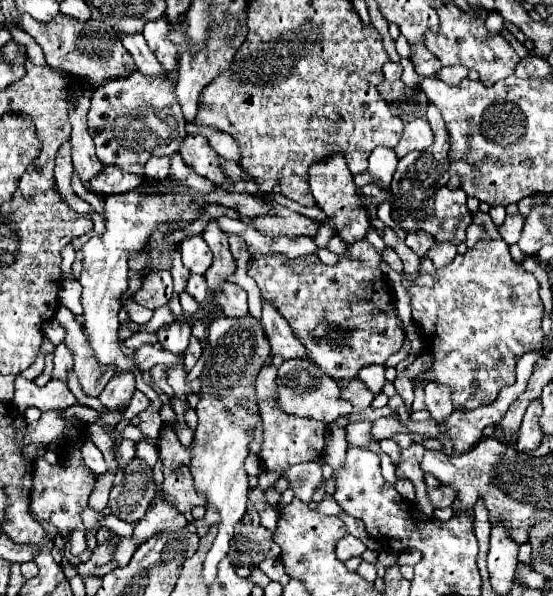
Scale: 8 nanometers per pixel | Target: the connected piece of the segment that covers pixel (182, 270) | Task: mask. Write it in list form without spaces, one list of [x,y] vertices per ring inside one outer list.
[[[176,247],[172,253],[170,253],[170,259],[172,259],[172,267],[170,267],[170,273],[172,273],[172,279],[174,279],[174,291],[176,293],[182,293],[186,289],[186,281],[188,281],[188,275],[190,271],[182,265],[182,259],[180,259],[180,247]]]

